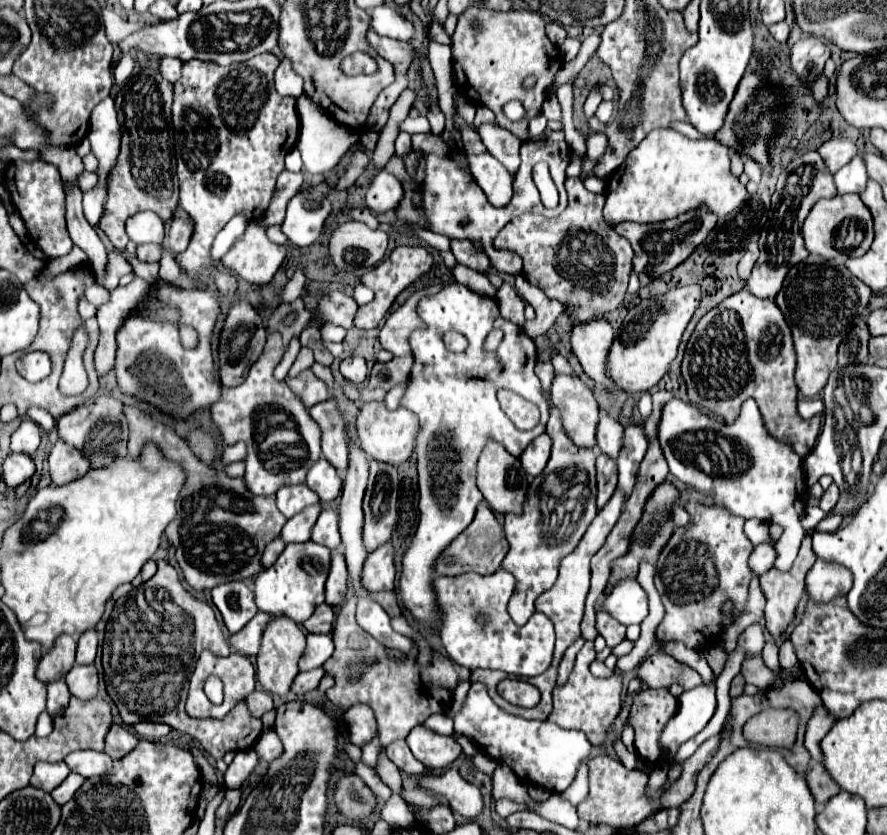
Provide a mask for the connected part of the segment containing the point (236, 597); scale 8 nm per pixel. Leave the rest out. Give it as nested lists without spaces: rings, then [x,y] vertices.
[[[228,582],[212,590],[212,600],[220,610],[230,634],[242,630],[258,612],[254,594],[246,582]]]

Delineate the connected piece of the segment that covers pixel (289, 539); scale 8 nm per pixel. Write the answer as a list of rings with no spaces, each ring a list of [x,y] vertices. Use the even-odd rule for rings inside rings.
[[[310,506],[308,510],[302,510],[300,514],[296,514],[292,520],[288,520],[282,528],[282,534],[280,538],[286,542],[286,544],[292,544],[292,542],[308,542],[310,540],[310,530],[316,522],[320,514],[320,506]]]

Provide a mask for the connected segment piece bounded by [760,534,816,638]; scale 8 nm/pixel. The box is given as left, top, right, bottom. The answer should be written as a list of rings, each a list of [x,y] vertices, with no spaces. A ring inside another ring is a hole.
[[[806,534],[804,540],[802,540],[802,548],[800,548],[800,552],[798,552],[798,558],[796,558],[794,566],[792,566],[788,572],[780,574],[778,570],[772,568],[772,570],[768,570],[764,576],[760,576],[760,588],[762,588],[762,592],[764,592],[764,596],[766,596],[764,620],[766,620],[768,632],[770,632],[774,638],[782,636],[782,634],[786,632],[788,624],[792,622],[794,612],[796,612],[796,606],[798,606],[798,602],[800,602],[800,598],[802,598],[802,592],[804,592],[806,572],[812,568],[814,560],[816,560],[816,554],[814,554],[814,550],[812,550],[812,538],[810,538],[810,534]]]

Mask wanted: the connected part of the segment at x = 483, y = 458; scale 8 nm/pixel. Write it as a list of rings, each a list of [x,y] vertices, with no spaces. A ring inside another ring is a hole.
[[[488,442],[478,460],[478,490],[482,492],[488,506],[498,514],[522,514],[522,506],[526,500],[528,480],[526,472],[518,458],[510,456],[506,448],[496,442]]]

